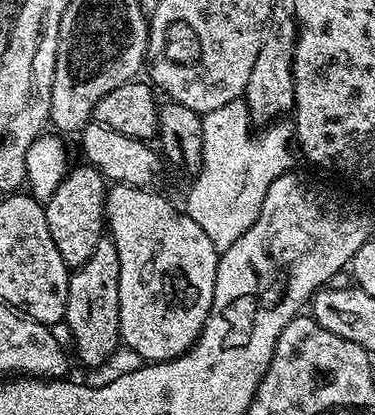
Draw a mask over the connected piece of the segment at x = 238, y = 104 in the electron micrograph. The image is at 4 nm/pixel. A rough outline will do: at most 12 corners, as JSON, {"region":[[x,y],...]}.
{"region":[[241,99],[202,116],[183,209],[220,251],[294,168],[295,130],[249,130]]}

